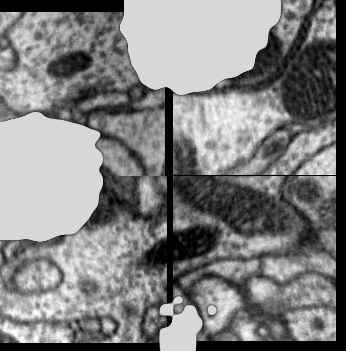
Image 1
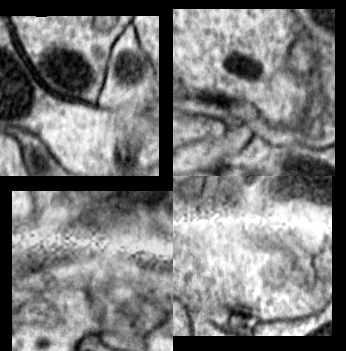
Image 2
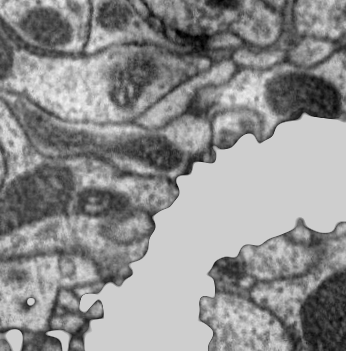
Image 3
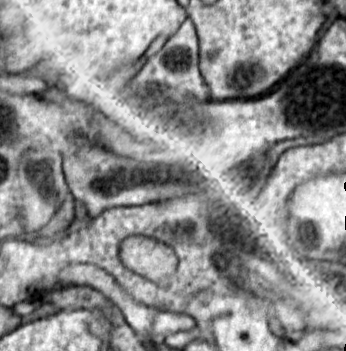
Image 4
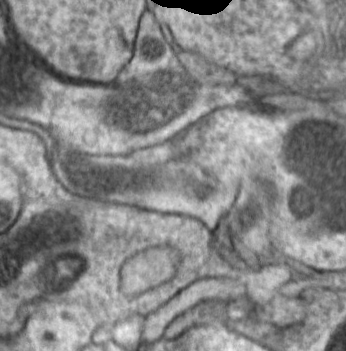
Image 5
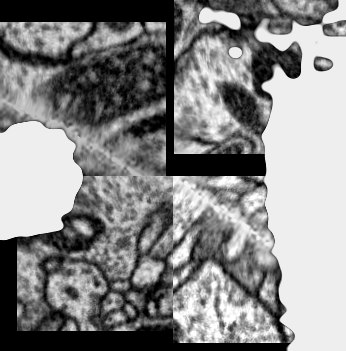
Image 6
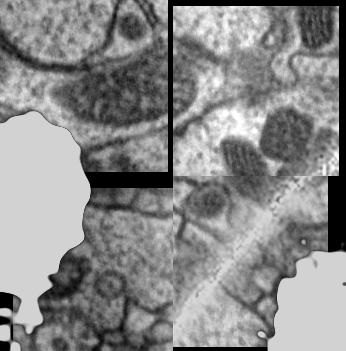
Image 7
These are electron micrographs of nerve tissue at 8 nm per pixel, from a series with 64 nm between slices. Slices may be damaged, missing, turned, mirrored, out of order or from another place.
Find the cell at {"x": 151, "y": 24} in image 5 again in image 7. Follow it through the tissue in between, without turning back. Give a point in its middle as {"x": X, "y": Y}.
{"x": 131, "y": 32}

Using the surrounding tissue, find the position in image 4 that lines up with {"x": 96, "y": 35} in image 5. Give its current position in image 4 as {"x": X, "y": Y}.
{"x": 236, "y": 49}

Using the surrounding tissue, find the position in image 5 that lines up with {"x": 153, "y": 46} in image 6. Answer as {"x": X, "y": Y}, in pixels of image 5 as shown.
{"x": 181, "y": 72}

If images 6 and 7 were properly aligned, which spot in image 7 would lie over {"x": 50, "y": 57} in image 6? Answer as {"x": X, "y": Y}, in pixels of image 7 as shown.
{"x": 73, "y": 67}

